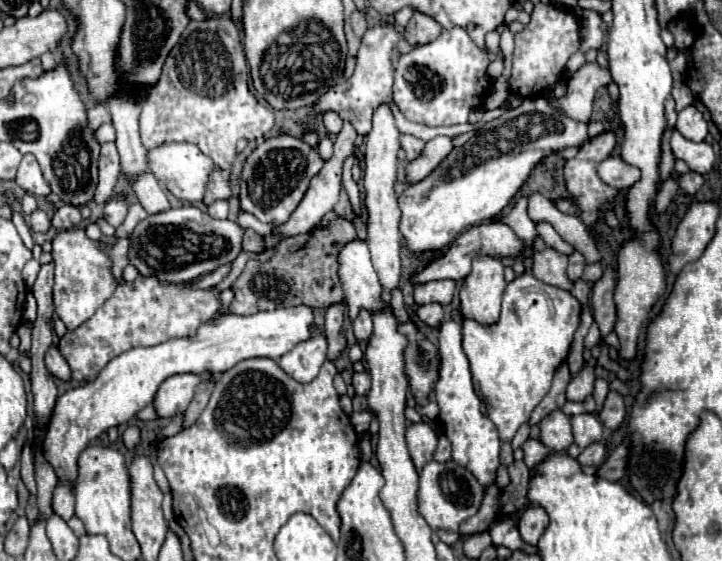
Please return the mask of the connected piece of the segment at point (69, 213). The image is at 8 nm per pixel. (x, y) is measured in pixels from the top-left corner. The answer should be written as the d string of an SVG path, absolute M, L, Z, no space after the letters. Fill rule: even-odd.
M64 204L56 210L56 214L52 216L52 226L58 230L66 230L66 228L74 228L82 222L82 214L80 208L74 204Z

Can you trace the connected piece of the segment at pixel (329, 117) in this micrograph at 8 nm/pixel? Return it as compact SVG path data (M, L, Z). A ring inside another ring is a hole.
M326 112L324 114L324 126L330 134L338 134L338 130L342 128L342 118L338 118L338 114L334 114L334 112Z

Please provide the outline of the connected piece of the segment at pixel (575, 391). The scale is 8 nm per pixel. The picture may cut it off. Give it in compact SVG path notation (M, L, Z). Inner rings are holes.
M586 364L586 366L572 378L572 382L568 384L566 398L572 400L572 402L582 402L588 394L592 394L592 390L594 390L594 380L596 380L594 366Z

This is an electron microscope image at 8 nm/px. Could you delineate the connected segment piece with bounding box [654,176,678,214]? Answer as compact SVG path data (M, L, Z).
M668 176L666 182L662 184L658 196L656 196L656 202L654 202L654 208L656 208L658 214L662 214L662 212L668 208L668 204L670 204L672 196L676 194L676 190L678 190L678 182L676 182L676 178L674 178L674 176Z

